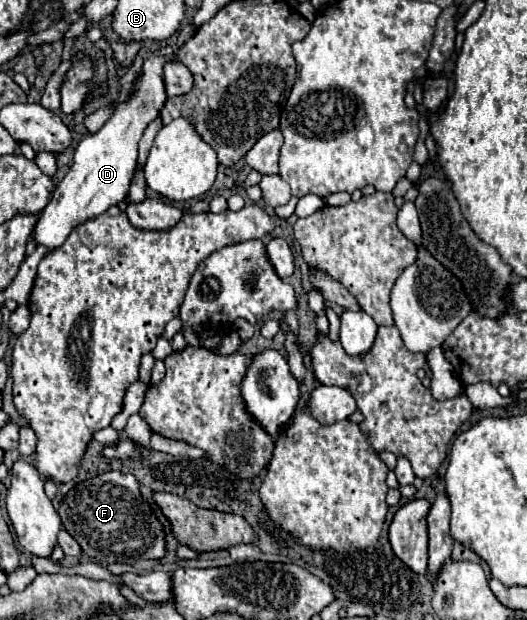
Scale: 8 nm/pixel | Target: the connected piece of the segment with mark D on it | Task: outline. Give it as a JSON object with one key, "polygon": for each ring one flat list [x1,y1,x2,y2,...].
{"polygon":[[167,46,151,54,151,58,143,64,143,76,139,80,137,92,127,102,117,104,113,116,97,134,87,134,79,142,69,172,57,184,49,204,39,214,37,226,33,230,35,244,47,246,49,250,59,248,75,226,97,218,109,206,115,206,127,198,129,184,137,166,137,144,143,136,143,130,151,120,155,120,167,98,165,84,161,82,161,66,169,62,169,58,175,60,175,52,175,46]]}

